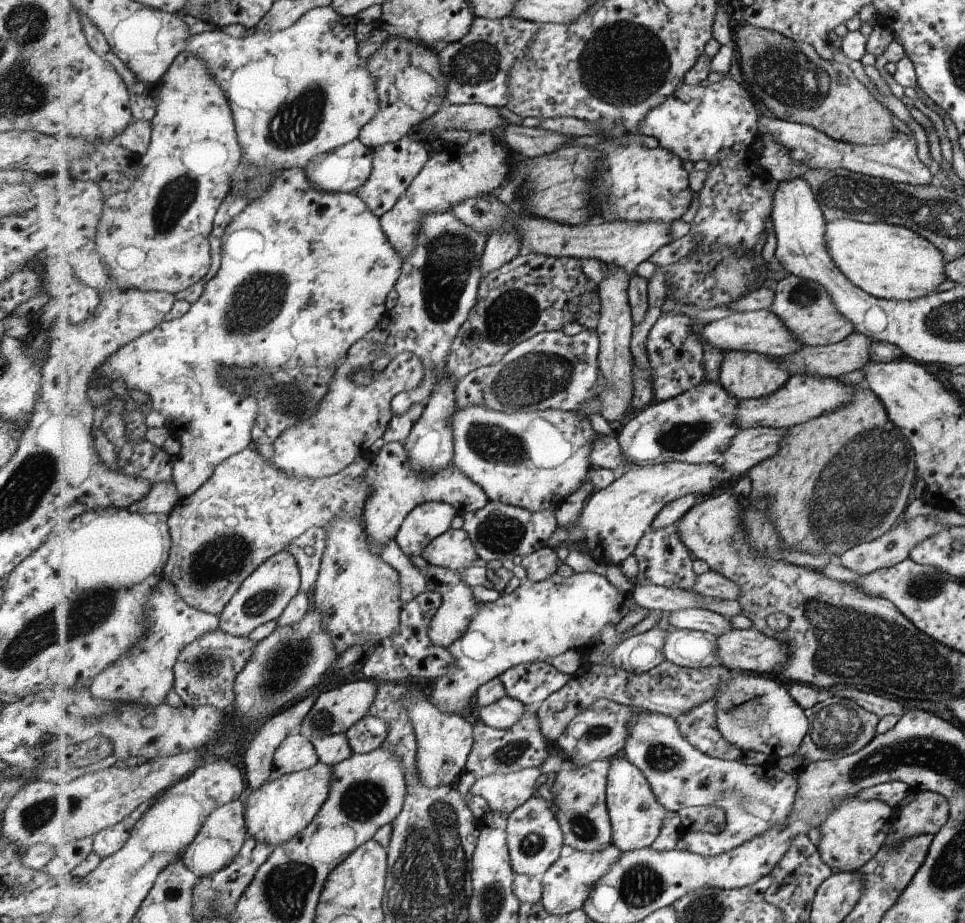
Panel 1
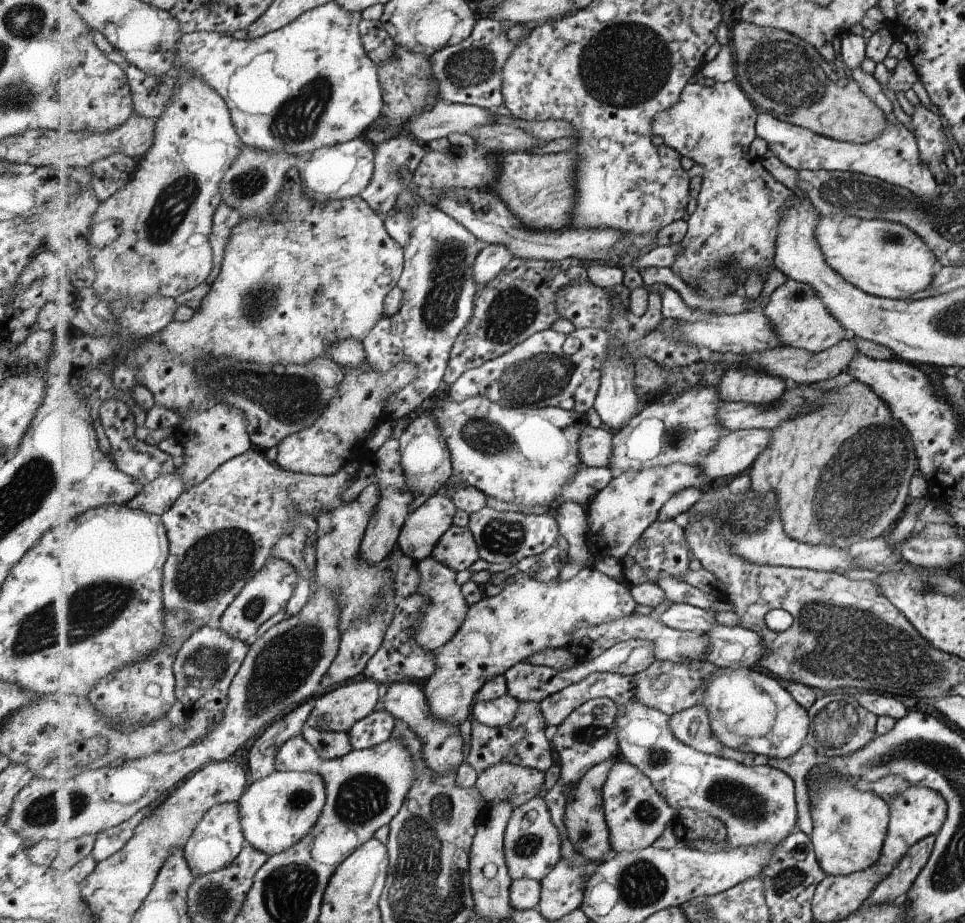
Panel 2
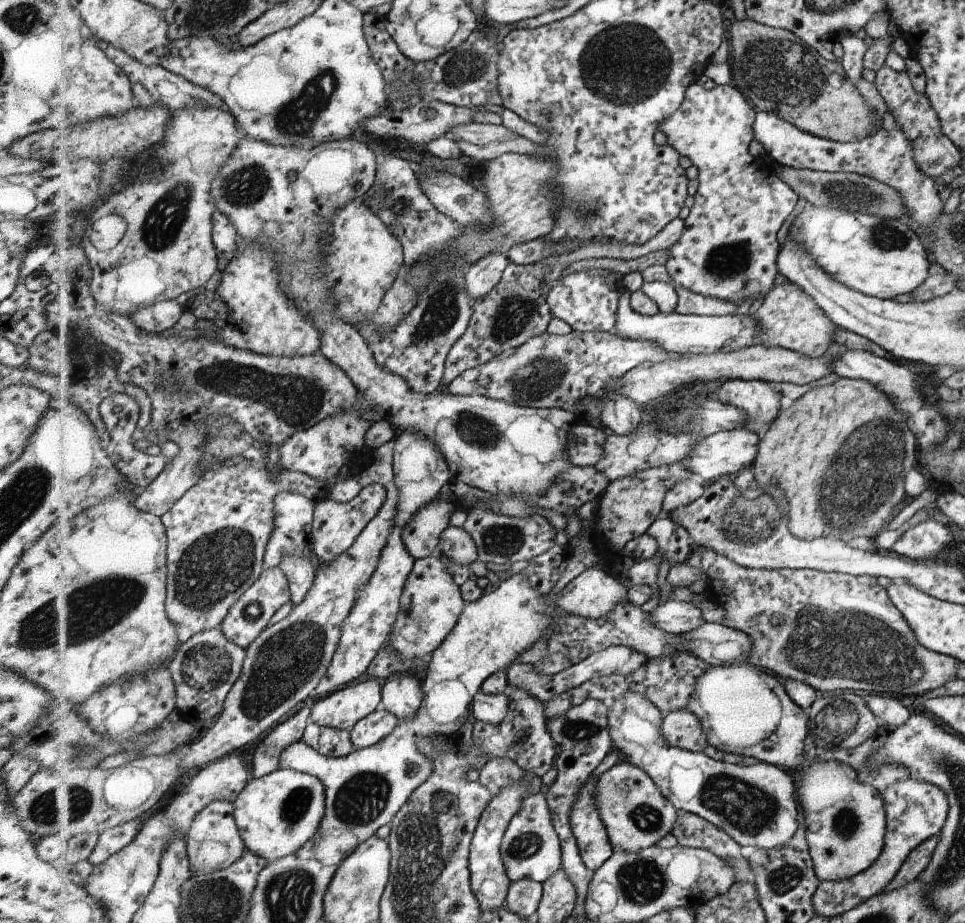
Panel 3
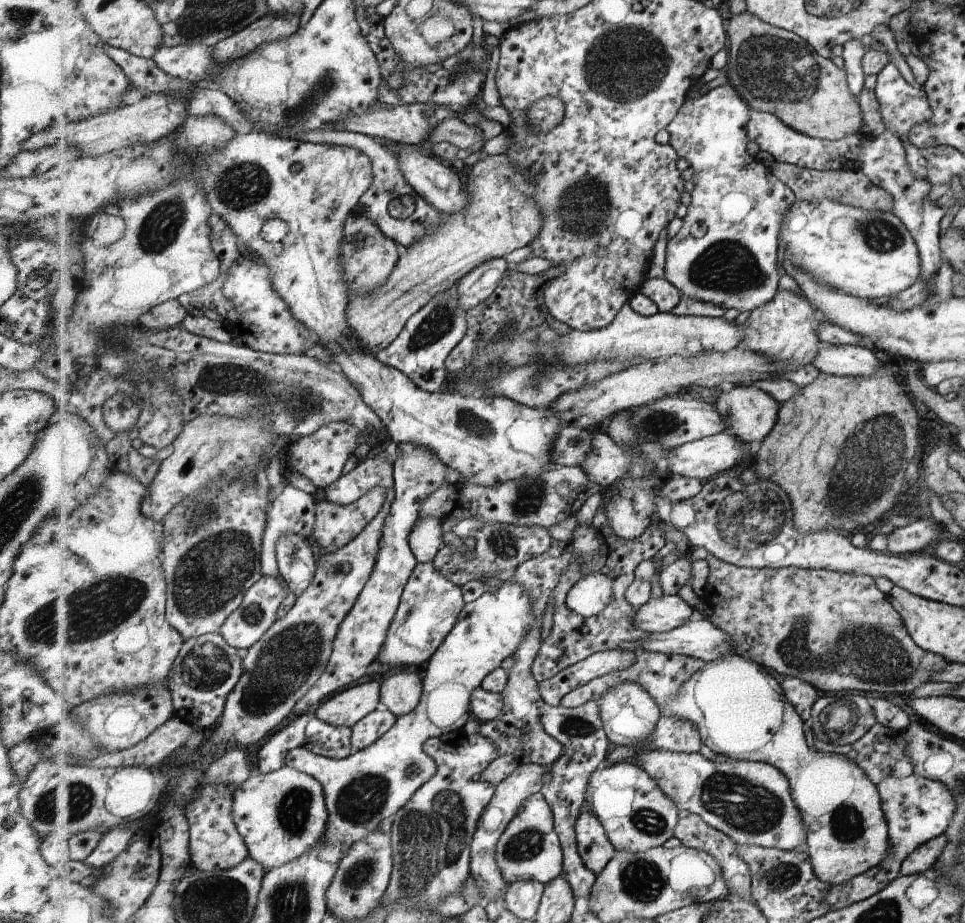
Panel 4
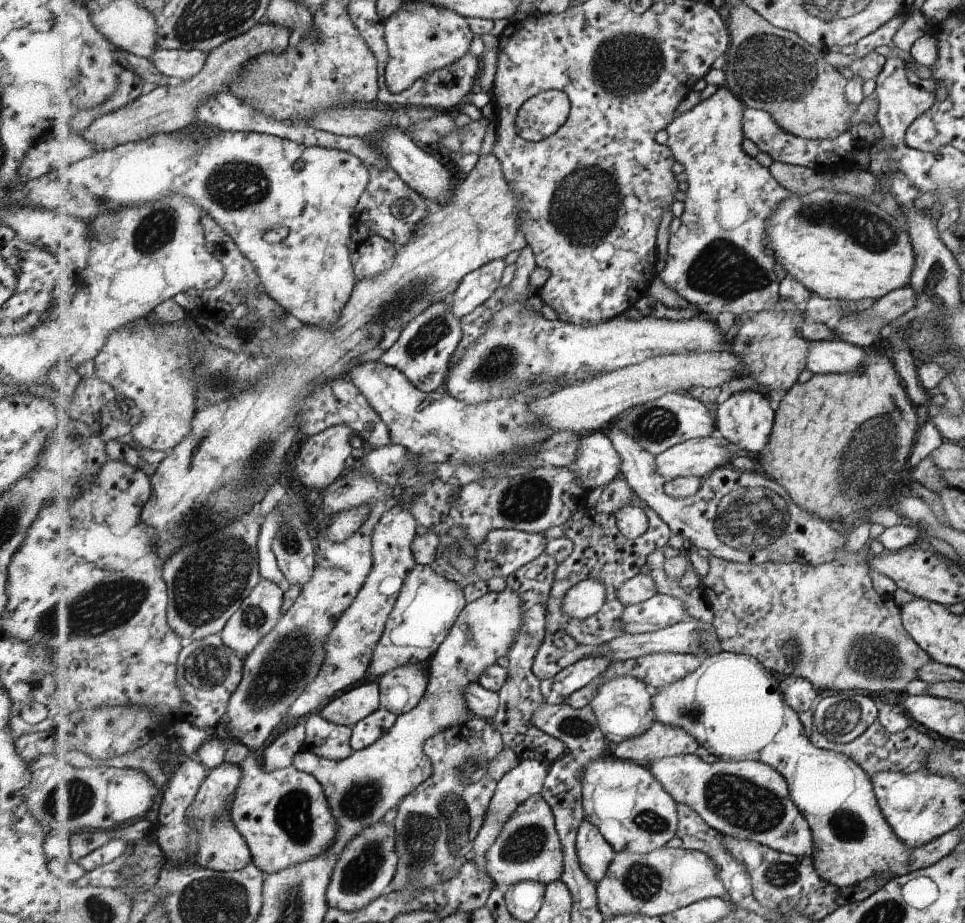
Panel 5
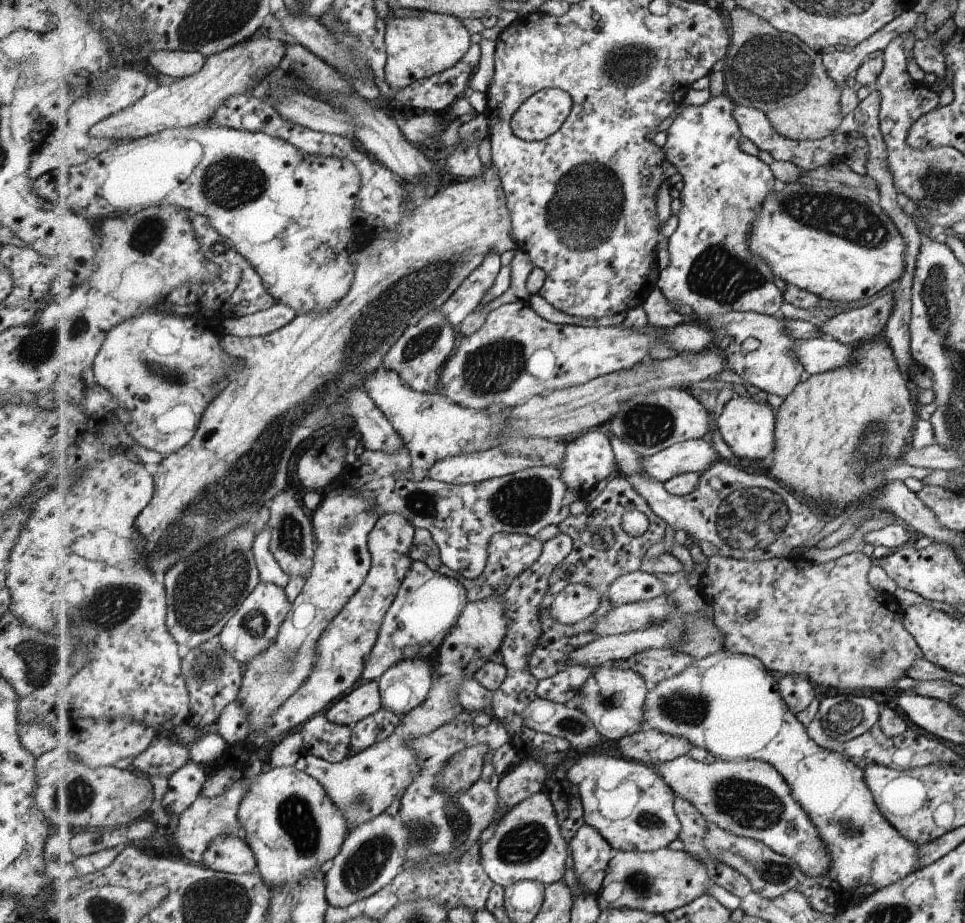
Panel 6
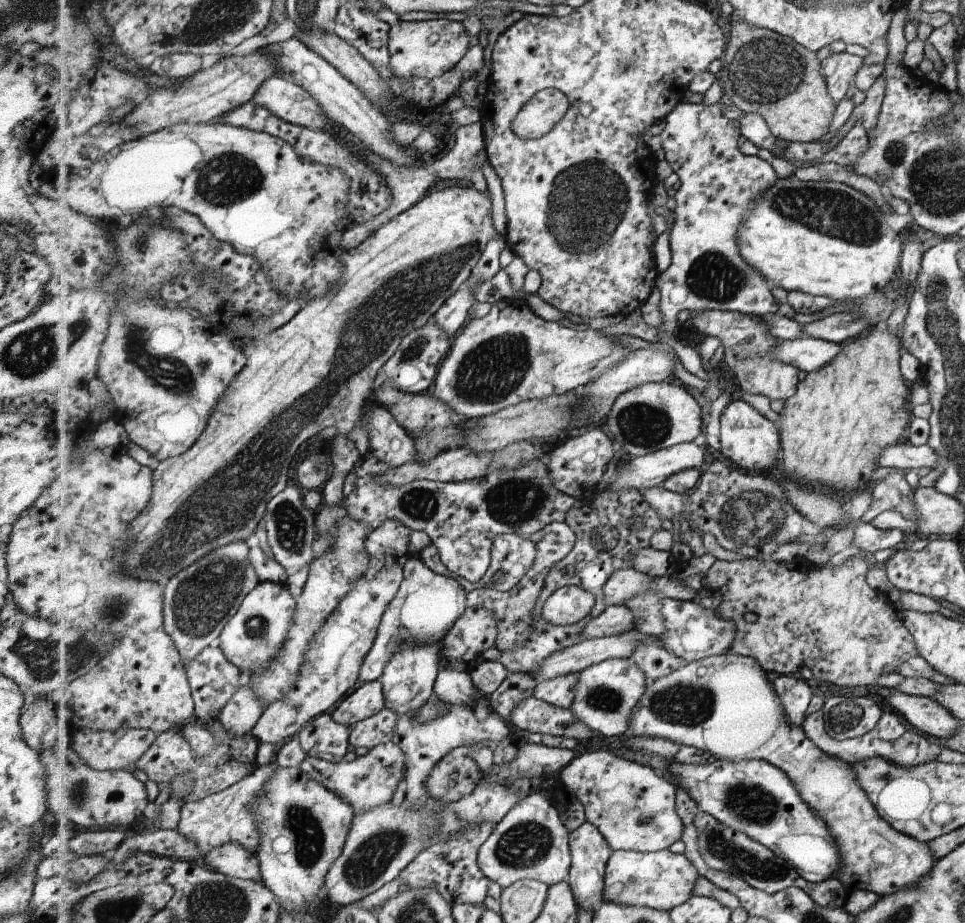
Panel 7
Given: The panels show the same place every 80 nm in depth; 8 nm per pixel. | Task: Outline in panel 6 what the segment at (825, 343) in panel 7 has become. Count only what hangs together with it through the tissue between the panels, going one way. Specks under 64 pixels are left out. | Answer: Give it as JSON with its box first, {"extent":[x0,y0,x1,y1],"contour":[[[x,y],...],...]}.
{"extent":[796,336,853,375],"contour":[[[825,336],[796,343],[801,362],[811,375],[844,367],[849,362],[853,349],[852,345]]]}

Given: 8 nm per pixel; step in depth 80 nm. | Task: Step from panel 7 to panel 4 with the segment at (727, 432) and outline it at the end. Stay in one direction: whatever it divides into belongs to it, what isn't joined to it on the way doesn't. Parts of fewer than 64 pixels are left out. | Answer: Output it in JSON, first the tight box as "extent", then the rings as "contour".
{"extent":[715,385,779,444],"contour":[[[735,385],[728,394],[723,394],[715,403],[716,408],[725,416],[727,432],[741,438],[747,444],[760,443],[768,438],[779,418],[779,402],[761,388],[755,386]]]}

